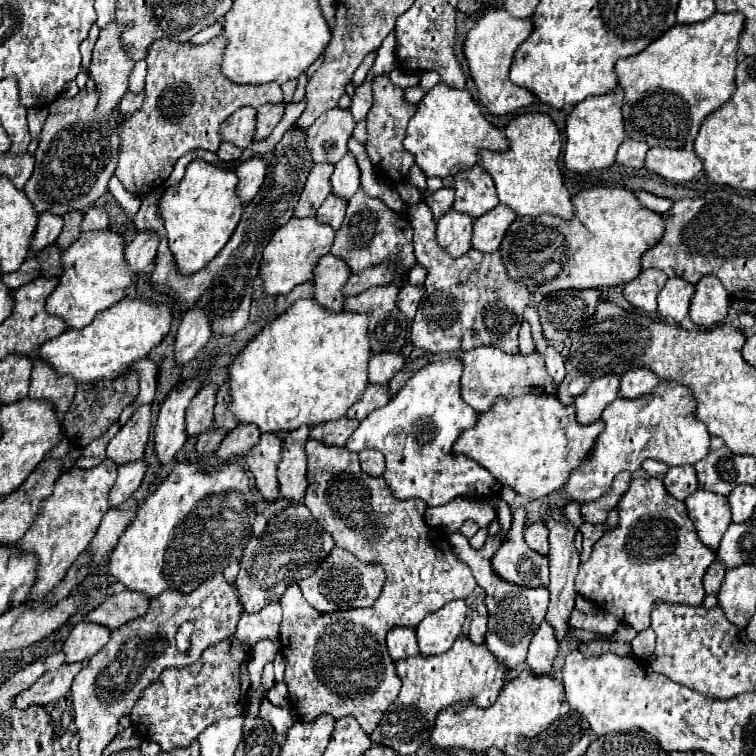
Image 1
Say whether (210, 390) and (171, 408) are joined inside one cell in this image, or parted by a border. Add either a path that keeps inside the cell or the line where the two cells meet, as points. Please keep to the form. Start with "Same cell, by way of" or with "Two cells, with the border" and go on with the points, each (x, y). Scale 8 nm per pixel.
Two cells, with the border (187, 438), (185, 412), (188, 408), (188, 405), (190, 404), (190, 401), (192, 401), (192, 399), (196, 396), (196, 393), (201, 389), (202, 384)

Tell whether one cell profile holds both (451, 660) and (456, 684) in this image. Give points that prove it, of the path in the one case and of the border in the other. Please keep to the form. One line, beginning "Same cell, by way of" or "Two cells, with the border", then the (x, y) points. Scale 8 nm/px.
Same cell, by way of (448, 672)

